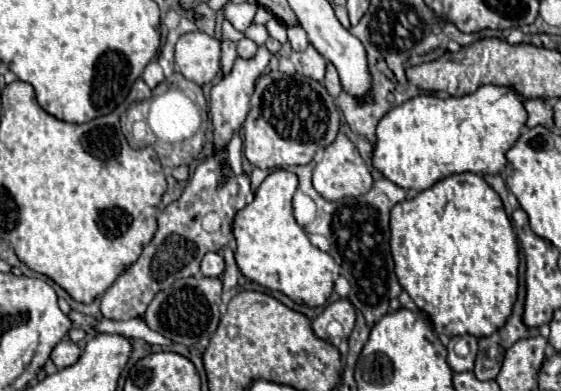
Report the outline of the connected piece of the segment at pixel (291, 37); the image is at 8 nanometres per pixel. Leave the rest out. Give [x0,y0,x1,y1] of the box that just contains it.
[288,25,310,51]

